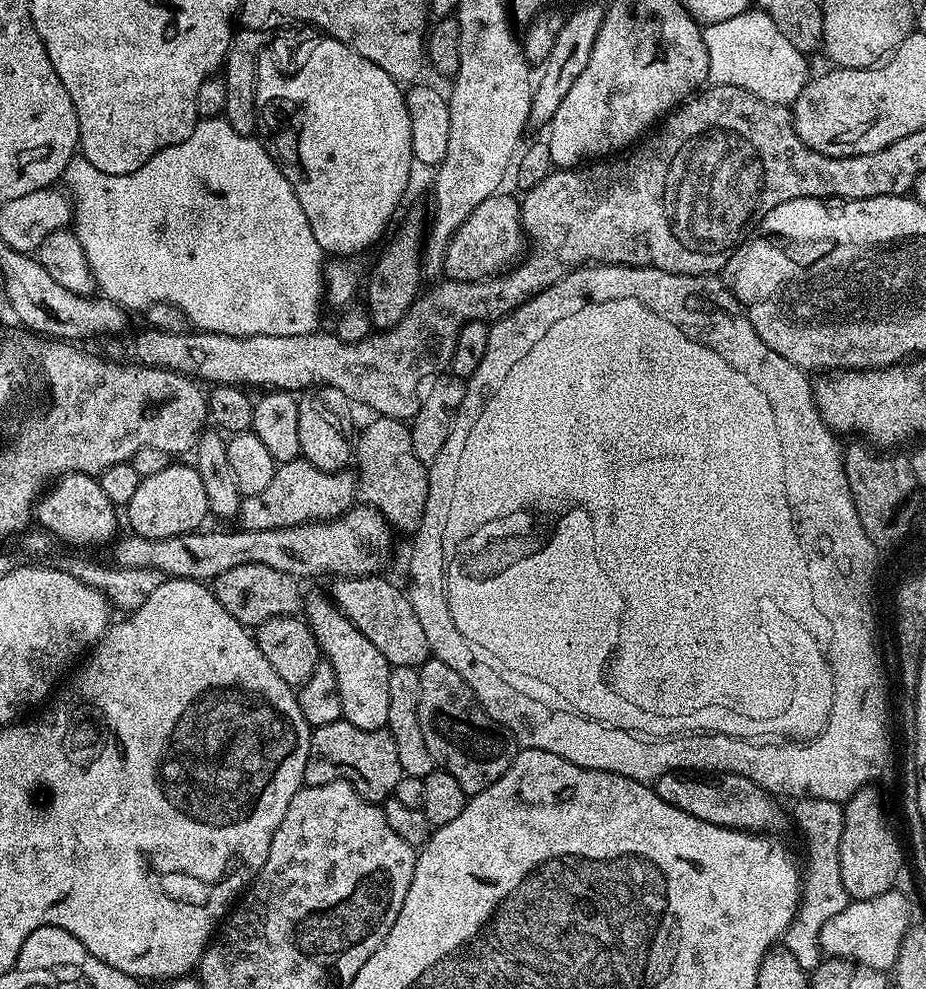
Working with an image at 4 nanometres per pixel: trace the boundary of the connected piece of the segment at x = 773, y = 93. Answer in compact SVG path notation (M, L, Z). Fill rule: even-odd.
M749 10L726 22L714 22L703 29L708 55L708 80L722 86L738 86L771 104L791 106L808 85L809 57L799 52L759 10Z

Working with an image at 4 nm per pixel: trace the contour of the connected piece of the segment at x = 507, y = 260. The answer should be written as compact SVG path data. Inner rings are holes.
M497 194L486 198L450 238L444 255L443 275L450 280L487 280L511 269L525 255L526 233L520 221L520 200Z

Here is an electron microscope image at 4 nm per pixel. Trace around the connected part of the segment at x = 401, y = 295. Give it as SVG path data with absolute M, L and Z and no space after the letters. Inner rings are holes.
M412 212L400 224L396 237L384 248L384 253L376 260L372 273L366 276L366 292L368 288L368 317L376 330L393 328L410 310L416 297L421 295L422 281L422 249L426 239L426 216L420 212Z

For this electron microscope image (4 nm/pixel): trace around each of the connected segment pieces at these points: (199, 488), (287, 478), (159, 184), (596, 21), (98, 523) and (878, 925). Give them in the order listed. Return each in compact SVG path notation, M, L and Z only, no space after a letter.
M169 462L166 470L143 477L134 498L126 505L128 524L135 535L151 540L174 538L178 534L197 531L204 519L209 519L206 486L198 478L198 470L191 464Z
M297 458L275 469L270 484L261 493L245 496L240 502L238 524L243 531L282 530L299 524L332 520L353 507L358 496L358 480L351 471L318 470L308 460Z
M200 118L197 119L190 138L154 153L147 162L138 166L138 170L130 174L100 172L94 166L90 166L90 162L84 159L83 155L77 154L66 166L62 184L74 201L74 231L78 242L82 244L86 262L103 299L113 300L117 306L125 310L131 308L143 310L158 302L170 302L178 306L182 314L186 314L193 329L227 336L258 334L293 336L317 331L316 322L320 318L320 304L322 305L322 277L326 253L318 246L316 229L310 226L306 210L302 210L302 202L298 202L298 194L294 194L290 182L286 182L282 170L272 161L271 154L264 149L263 143L255 135L238 134L238 130L234 130L234 126L230 126L223 118Z
M588 4L577 12L568 12L562 30L554 42L554 50L550 50L547 60L542 65L542 71L532 89L532 109L528 115L533 125L547 125L551 121L554 110L562 106L562 98L566 98L570 86L574 86L574 78L586 70L586 62L590 62L590 50L594 50L594 38L598 38L598 30L604 21L605 5Z
M68 472L59 477L43 493L42 499L34 508L35 519L38 524L40 520L39 527L43 531L51 532L57 541L65 540L66 543L77 544L80 548L88 548L91 544L107 545L117 535L116 512L117 505L106 498L99 479L81 472Z
M893 890L869 900L852 900L844 910L826 922L820 932L820 951L825 957L839 957L853 965L865 964L876 972L895 969L902 938L908 933L908 900Z

